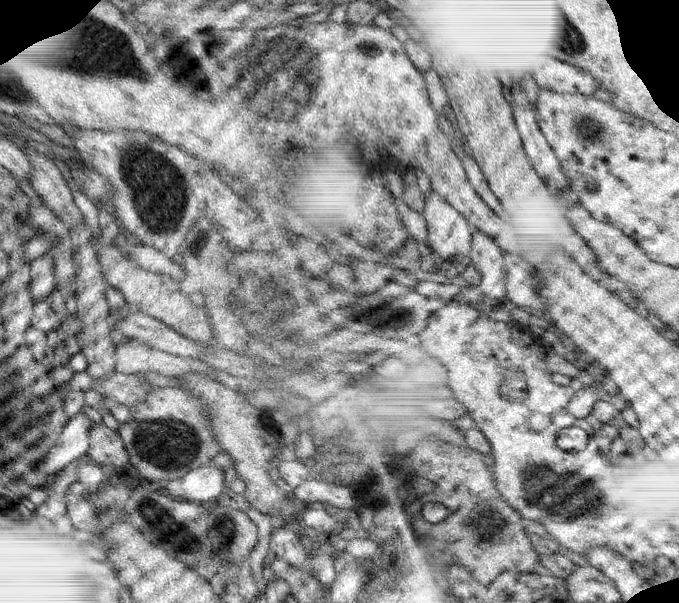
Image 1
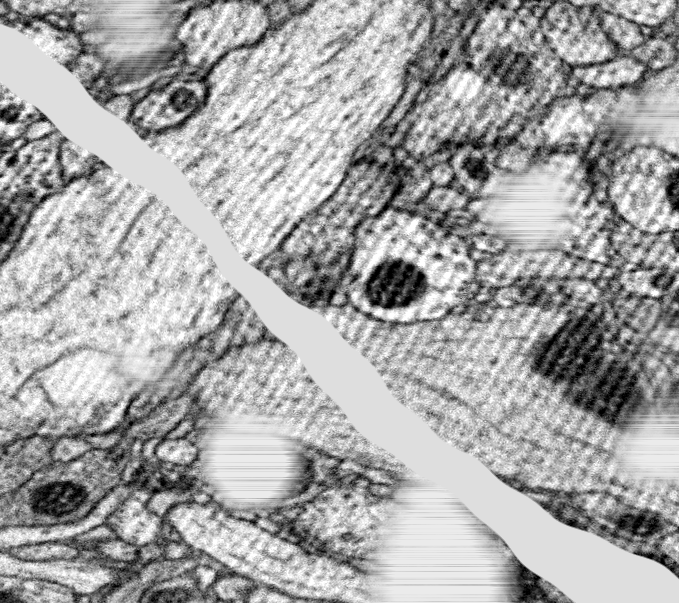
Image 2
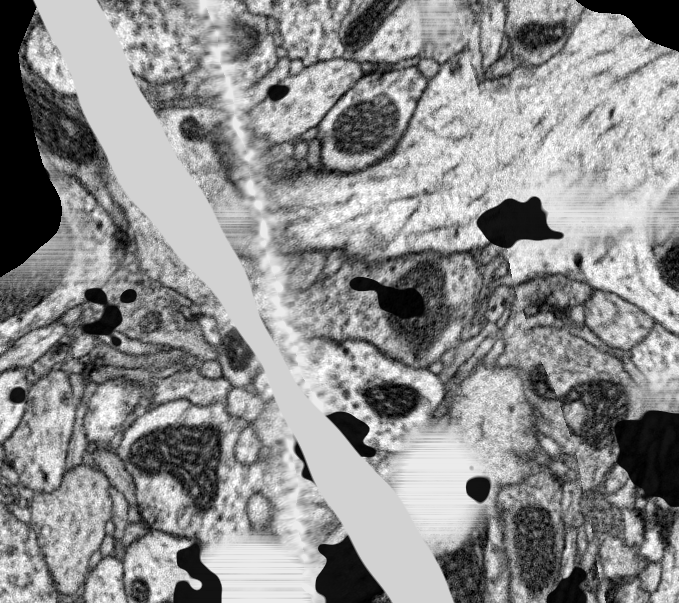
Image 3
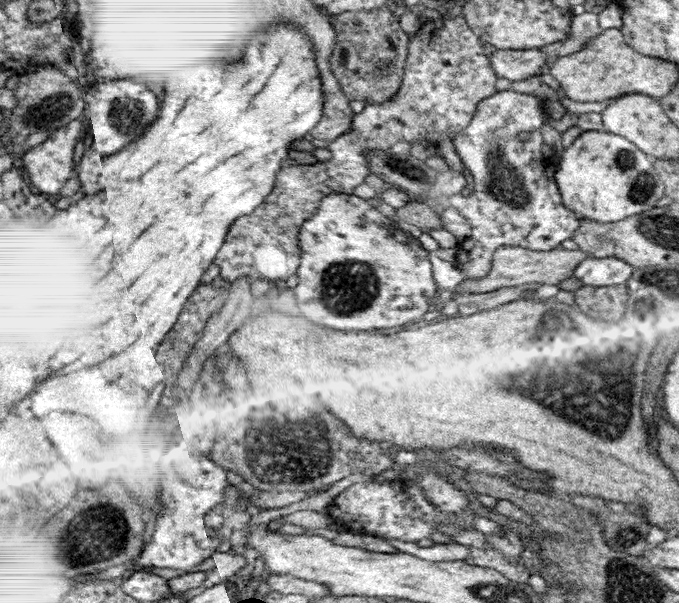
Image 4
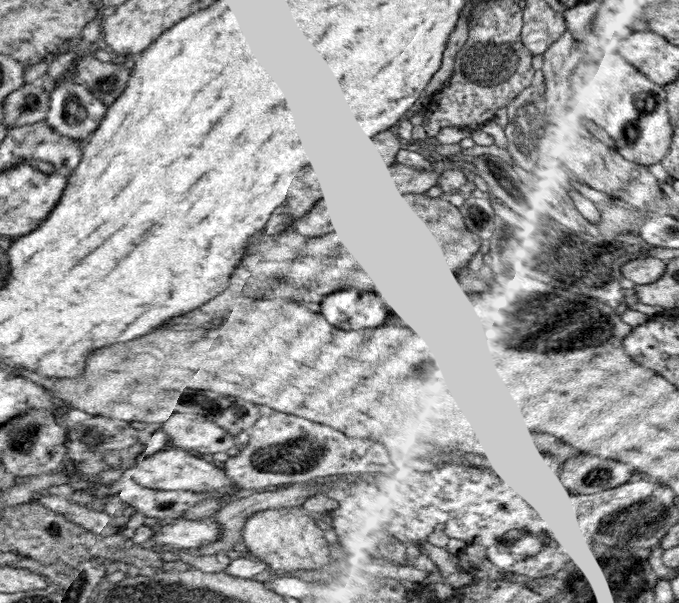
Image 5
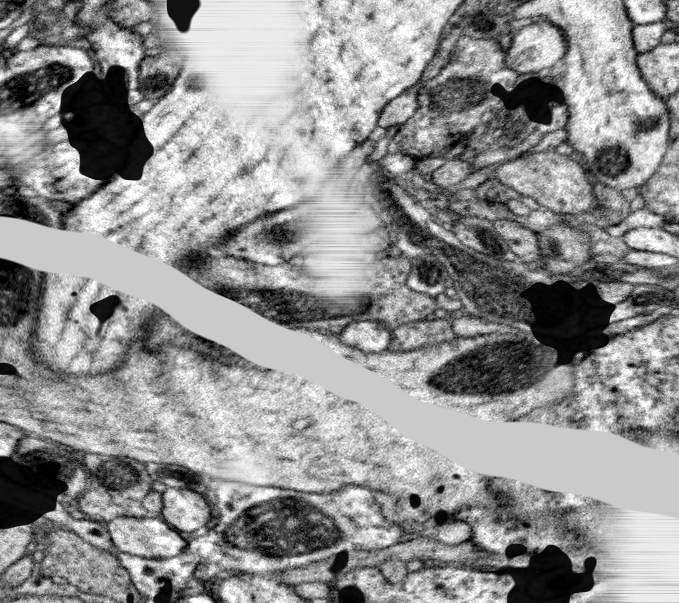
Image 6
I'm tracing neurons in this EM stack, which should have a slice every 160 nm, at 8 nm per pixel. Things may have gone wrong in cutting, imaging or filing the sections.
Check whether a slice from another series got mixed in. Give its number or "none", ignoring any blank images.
1

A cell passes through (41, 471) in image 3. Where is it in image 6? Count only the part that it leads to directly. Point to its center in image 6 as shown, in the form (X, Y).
(535, 49)

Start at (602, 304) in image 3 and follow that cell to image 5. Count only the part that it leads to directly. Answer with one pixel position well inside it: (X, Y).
(193, 433)

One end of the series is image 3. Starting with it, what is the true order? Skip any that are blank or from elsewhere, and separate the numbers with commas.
3, 4, 2, 5, 6

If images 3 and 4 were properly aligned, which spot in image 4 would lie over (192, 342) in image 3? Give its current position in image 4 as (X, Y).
(386, 115)

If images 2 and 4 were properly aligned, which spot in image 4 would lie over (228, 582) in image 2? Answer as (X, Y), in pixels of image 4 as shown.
(267, 582)

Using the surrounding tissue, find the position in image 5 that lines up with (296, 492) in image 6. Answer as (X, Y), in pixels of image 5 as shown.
(319, 418)

